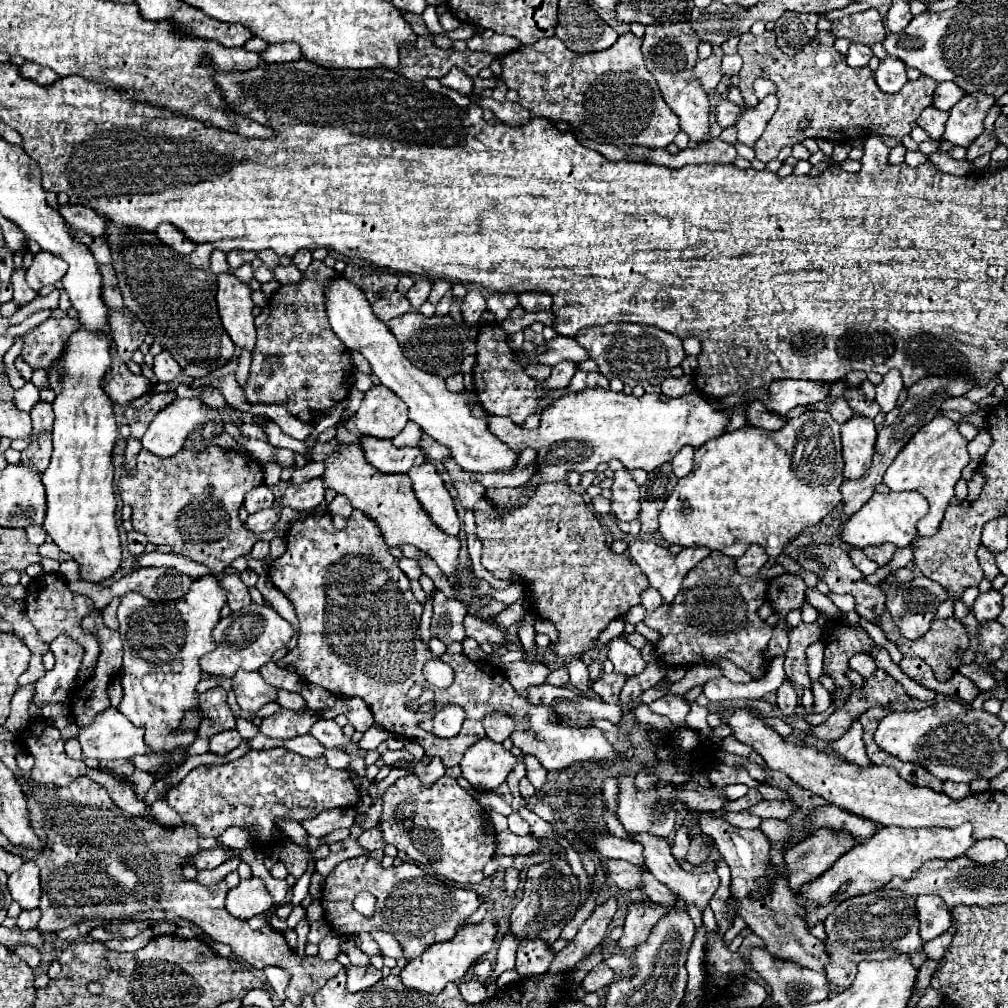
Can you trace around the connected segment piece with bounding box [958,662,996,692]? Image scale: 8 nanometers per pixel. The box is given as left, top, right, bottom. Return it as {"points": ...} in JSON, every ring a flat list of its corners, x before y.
{"points":[[976,662,962,664,958,671,970,678,982,692,991,690,995,686,996,681,993,676]]}

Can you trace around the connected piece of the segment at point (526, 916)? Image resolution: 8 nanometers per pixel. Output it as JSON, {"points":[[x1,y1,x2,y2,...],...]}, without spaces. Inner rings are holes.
{"points":[[550,856,550,860,530,866,526,872,524,896,510,914,510,930,522,938,542,938,548,944,560,936,560,930,574,918,580,904,580,886,570,864,562,856]]}

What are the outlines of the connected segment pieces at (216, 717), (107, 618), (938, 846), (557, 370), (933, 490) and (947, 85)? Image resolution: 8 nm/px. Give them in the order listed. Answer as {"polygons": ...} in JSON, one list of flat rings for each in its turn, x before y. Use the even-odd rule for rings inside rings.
{"polygons":[[[220,686,206,690,204,694,198,696,198,700,200,710,204,714,204,722,198,730,200,738,210,738,216,732,236,728,236,718,226,702,226,692]],[[114,598,106,608,104,608,104,622,110,626,110,628,114,628,114,630,118,630,118,618,116,618,116,610,118,610,118,604,120,604,120,598]],[[962,824,958,828,896,828,896,826,882,826,874,838,870,838,868,842,848,850,846,854,842,854,836,864,824,872,820,878,816,878,814,882,808,882,800,888,800,892,810,898,816,900,820,906,818,908,808,908,806,910,806,922,808,926,814,926,818,920,824,920,828,914,834,912,834,908,838,906,838,902,858,896,858,894,868,894,874,888,882,886,884,882,892,880,894,876,900,878,912,878,912,874,916,874,916,870,928,862,928,860,952,860,958,856,964,856,968,852,968,848,974,844,976,840,972,838,972,824],[850,880,850,888,846,890,844,896,840,896,836,902,832,902,832,896,836,894,836,890]],[[564,360,564,362,556,364,556,366,552,368,552,376,550,376,550,378,544,382,546,390,566,388,566,386,568,386,568,382,572,380,574,372,576,372,576,364,574,364,574,362,568,362,568,360]],[[936,414,924,428,920,428,912,436,912,440,900,450,900,454,888,466,884,474,884,484,890,490,918,490,930,504,928,514,918,522,920,536,932,536,938,532,944,510,948,502,954,498,954,484,960,480,962,468,970,462,966,446,968,440,958,432,958,426,950,418]],[[940,82,932,94,932,104,938,108,938,110,944,110,948,112,954,102,958,102,960,98,964,96,964,92,954,84,954,82]]]}

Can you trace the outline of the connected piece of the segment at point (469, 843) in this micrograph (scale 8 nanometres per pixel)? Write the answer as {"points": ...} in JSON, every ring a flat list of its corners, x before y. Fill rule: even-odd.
{"points":[[416,774,398,778,382,796,382,818,378,828,386,844,406,852,408,858,418,860,418,866,428,874,446,876,452,882,482,882,484,866,492,858,496,848,496,830,486,816,486,810,476,802,474,796,464,792,458,782,450,776,442,776,434,786,426,788,420,784]]}

